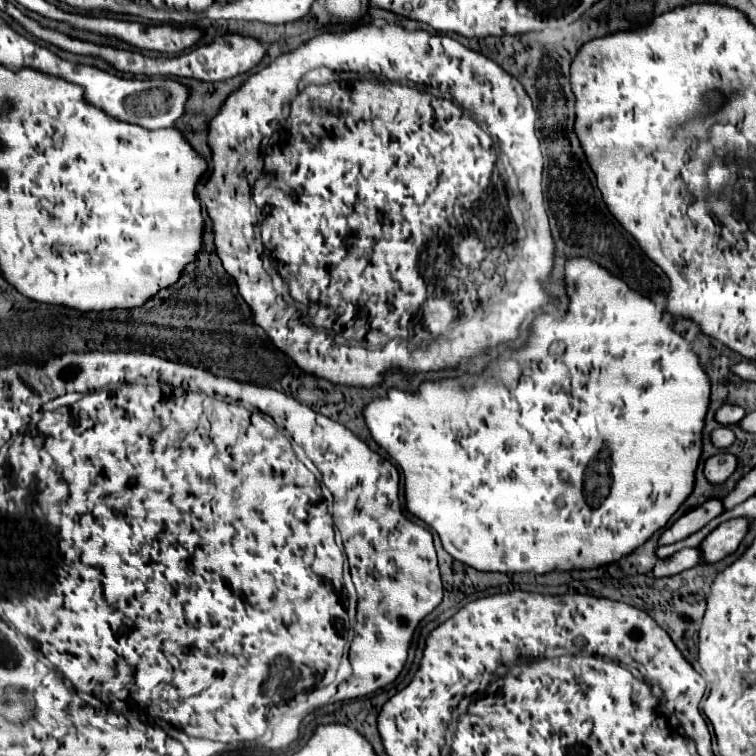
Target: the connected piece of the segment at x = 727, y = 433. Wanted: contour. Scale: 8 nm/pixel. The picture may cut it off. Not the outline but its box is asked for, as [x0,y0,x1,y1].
[711,426,735,448]

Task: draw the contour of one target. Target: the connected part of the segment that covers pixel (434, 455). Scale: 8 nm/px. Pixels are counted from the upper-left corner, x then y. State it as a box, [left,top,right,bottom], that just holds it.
[363,258,711,574]

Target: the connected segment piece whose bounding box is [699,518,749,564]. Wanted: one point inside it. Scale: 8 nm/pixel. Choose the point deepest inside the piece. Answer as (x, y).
(725, 538)

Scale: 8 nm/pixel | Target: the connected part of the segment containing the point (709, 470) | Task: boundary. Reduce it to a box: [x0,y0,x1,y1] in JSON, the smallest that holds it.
[703,452,737,484]

